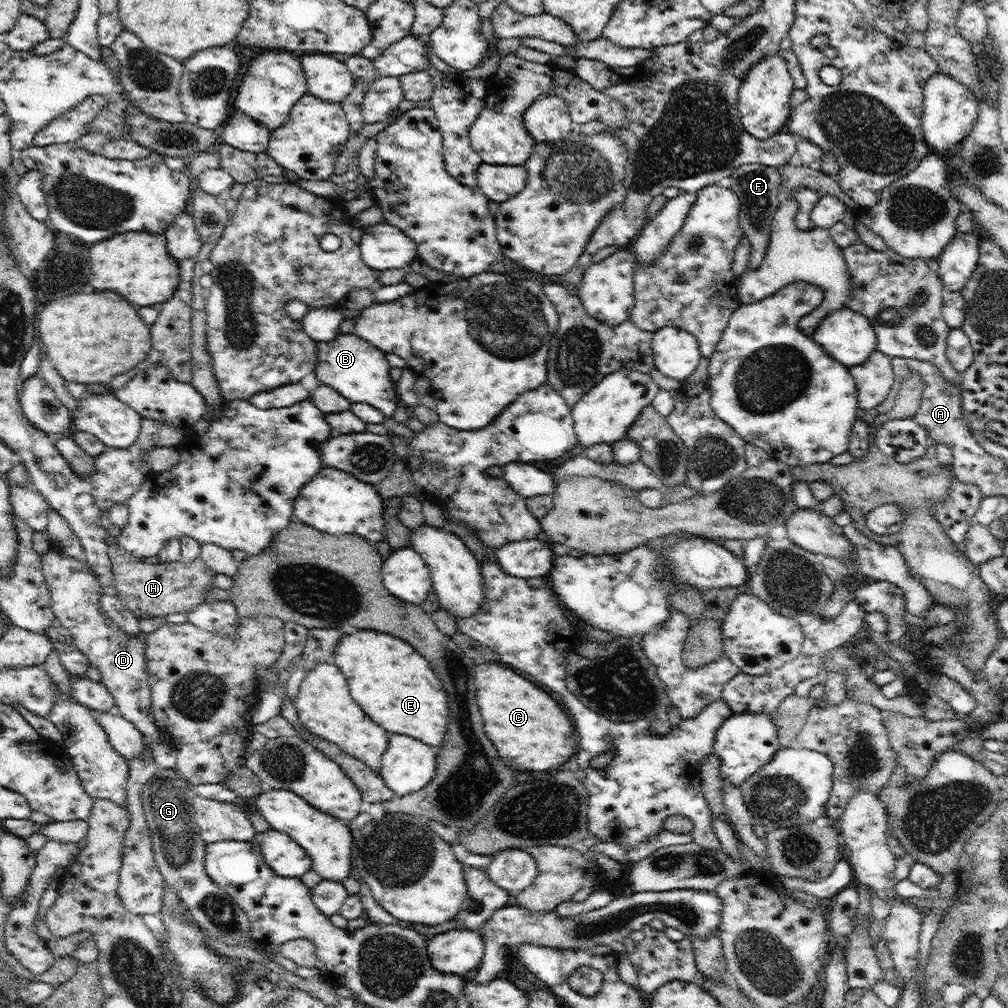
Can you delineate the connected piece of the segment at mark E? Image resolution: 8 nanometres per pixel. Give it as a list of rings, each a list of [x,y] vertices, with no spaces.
[[[376,630],[344,633],[336,652],[335,665],[346,674],[352,698],[388,733],[405,734],[438,750],[450,720],[448,696],[430,664],[402,638]]]

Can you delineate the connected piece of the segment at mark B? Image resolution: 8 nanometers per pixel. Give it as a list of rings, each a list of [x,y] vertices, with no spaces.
[[[340,334],[330,342],[317,342],[318,353],[315,364],[316,380],[332,386],[352,403],[368,403],[380,410],[387,418],[393,417],[400,404],[395,382],[391,380],[385,352],[356,334]]]

